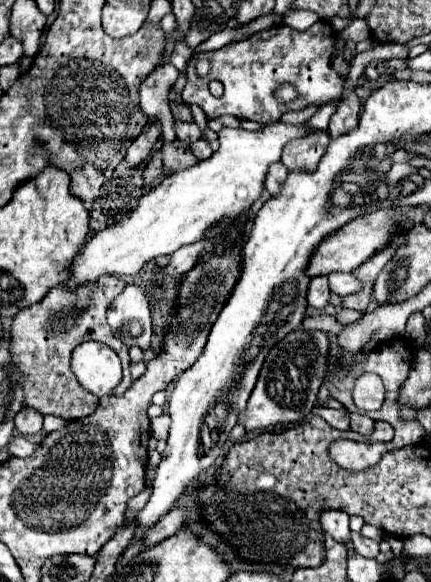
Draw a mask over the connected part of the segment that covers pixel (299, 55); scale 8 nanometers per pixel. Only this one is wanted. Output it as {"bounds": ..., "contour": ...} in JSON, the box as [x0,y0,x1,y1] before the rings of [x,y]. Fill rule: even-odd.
{"bounds":[181,21,343,125],"contour":[[[319,21],[307,31],[295,31],[291,27],[267,29],[241,43],[231,43],[217,51],[203,53],[211,61],[211,73],[207,77],[199,77],[195,67],[187,67],[187,85],[181,93],[183,101],[197,103],[209,119],[233,115],[237,119],[249,119],[261,125],[279,121],[279,117],[289,109],[301,111],[309,105],[321,107],[331,101],[339,101],[343,93],[343,79],[331,67],[335,41],[337,37],[333,37],[331,25]],[[213,79],[221,81],[225,87],[225,93],[219,99],[209,93],[209,81]],[[285,83],[293,85],[299,93],[293,103],[279,103],[275,97],[275,89]]]}

